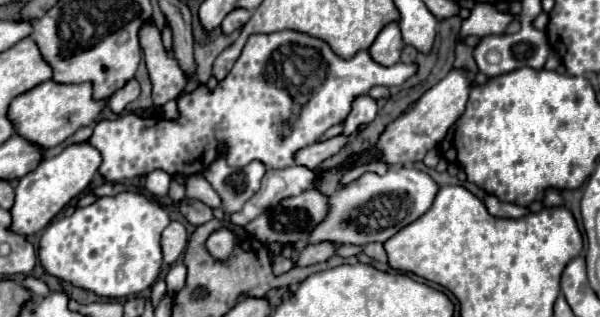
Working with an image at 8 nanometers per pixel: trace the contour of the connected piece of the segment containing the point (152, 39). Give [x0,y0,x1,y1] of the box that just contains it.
[139,21,187,107]

